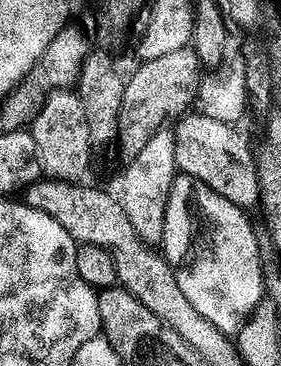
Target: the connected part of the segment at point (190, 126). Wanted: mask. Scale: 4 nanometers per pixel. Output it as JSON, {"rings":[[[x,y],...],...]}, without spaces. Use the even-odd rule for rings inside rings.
{"rings":[[[204,114],[196,115],[182,115],[176,121],[176,124],[178,123],[177,129],[173,128],[171,132],[178,173],[203,181],[207,186],[211,186],[211,190],[215,190],[215,194],[223,194],[223,198],[227,198],[227,202],[238,204],[240,208],[246,210],[252,209],[252,204],[254,207],[260,201],[261,191],[259,190],[259,182],[257,181],[257,164],[251,144],[248,144],[236,132],[238,129],[234,125],[225,124],[222,120],[216,120]]]}

